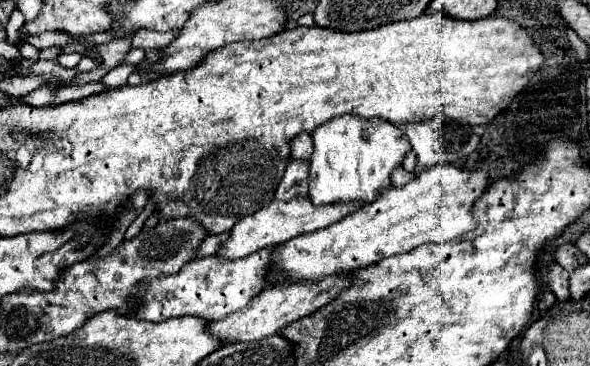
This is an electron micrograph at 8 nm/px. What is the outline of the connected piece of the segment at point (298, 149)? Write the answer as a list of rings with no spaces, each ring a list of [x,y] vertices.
[[[302,132],[291,141],[291,157],[308,161],[313,153],[313,141],[311,136]]]

